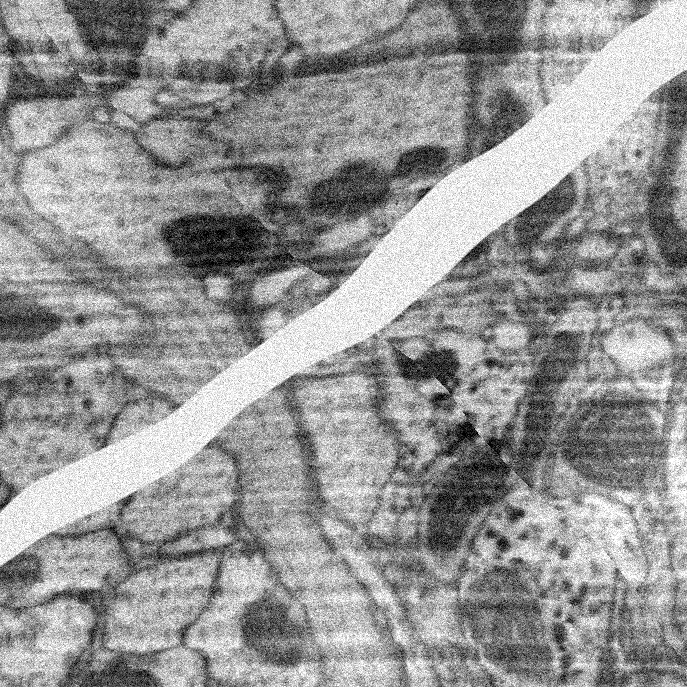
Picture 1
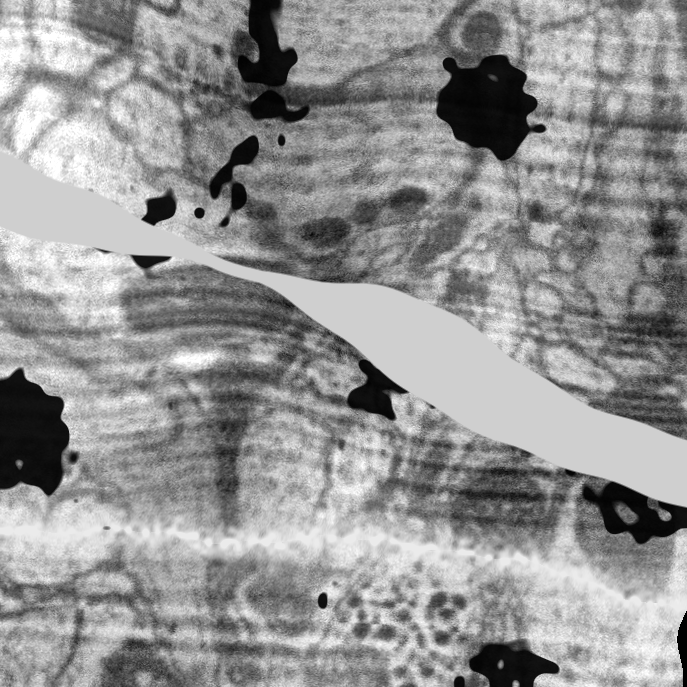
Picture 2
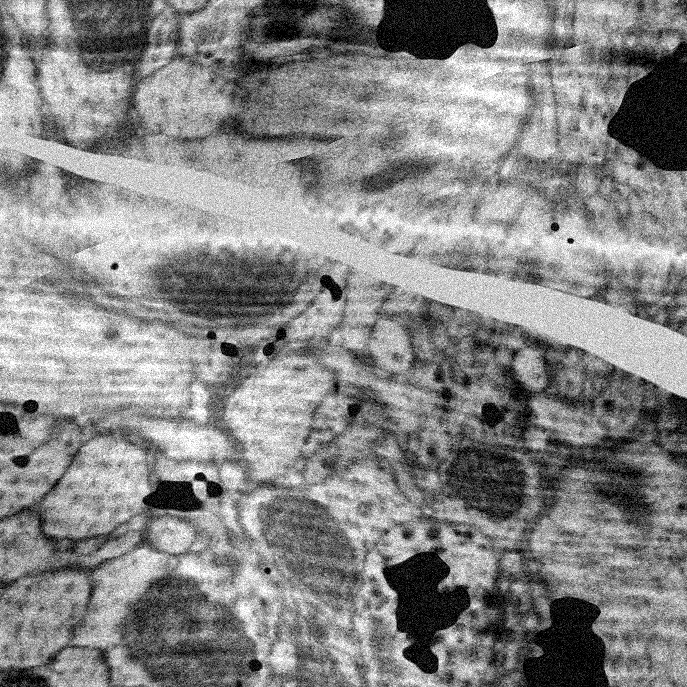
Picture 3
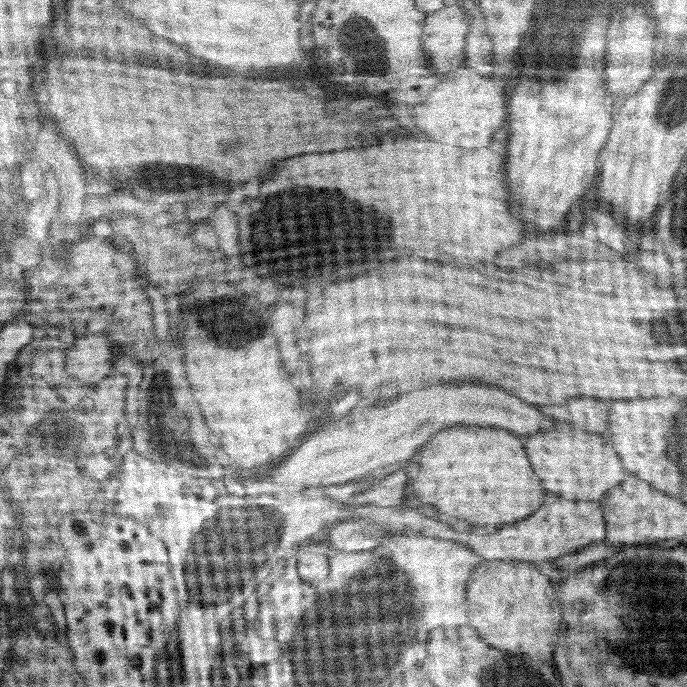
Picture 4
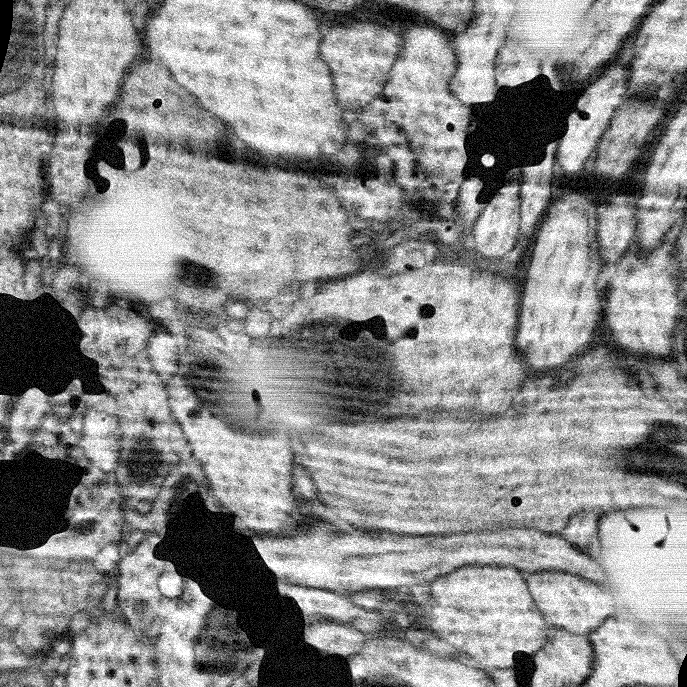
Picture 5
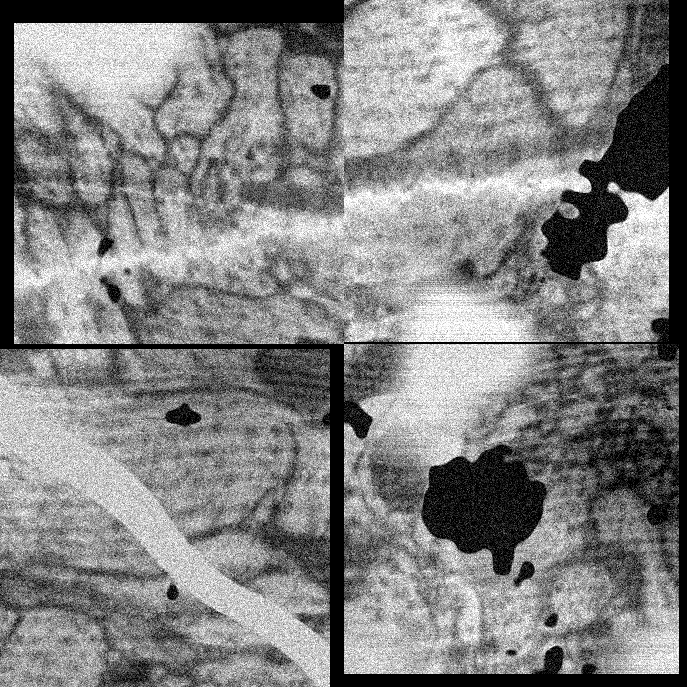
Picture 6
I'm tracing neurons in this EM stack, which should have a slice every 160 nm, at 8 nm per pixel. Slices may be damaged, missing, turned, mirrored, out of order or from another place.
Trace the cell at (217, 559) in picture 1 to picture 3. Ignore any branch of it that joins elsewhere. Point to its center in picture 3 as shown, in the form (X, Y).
(34, 617)

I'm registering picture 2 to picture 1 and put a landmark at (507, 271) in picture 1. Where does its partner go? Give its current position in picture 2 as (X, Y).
(431, 253)

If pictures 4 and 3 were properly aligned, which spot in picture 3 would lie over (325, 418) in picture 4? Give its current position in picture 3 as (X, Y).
(226, 424)

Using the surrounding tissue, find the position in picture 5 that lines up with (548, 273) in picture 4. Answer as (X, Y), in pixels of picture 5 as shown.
(569, 386)

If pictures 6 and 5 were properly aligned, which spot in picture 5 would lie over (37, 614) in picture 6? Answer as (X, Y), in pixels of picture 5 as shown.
(504, 578)

